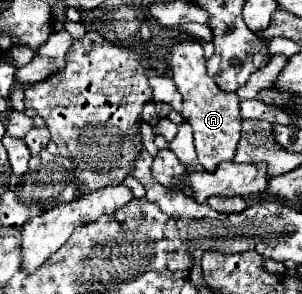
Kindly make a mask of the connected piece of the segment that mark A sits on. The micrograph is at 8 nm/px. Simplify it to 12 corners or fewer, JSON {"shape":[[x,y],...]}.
{"shape":[[197,39],[173,43],[169,69],[215,171],[241,137],[239,99],[207,75]]}

